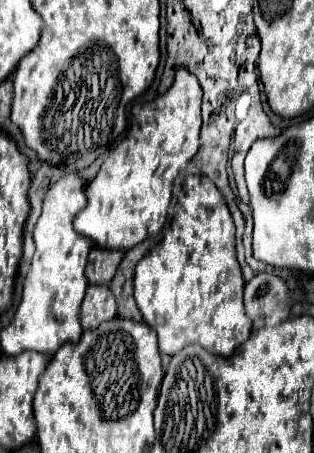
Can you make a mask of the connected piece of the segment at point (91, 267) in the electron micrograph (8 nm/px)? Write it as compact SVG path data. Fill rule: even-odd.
M94 247L88 257L86 277L90 283L110 283L116 275L120 261L124 259L124 251L112 251L104 247Z

